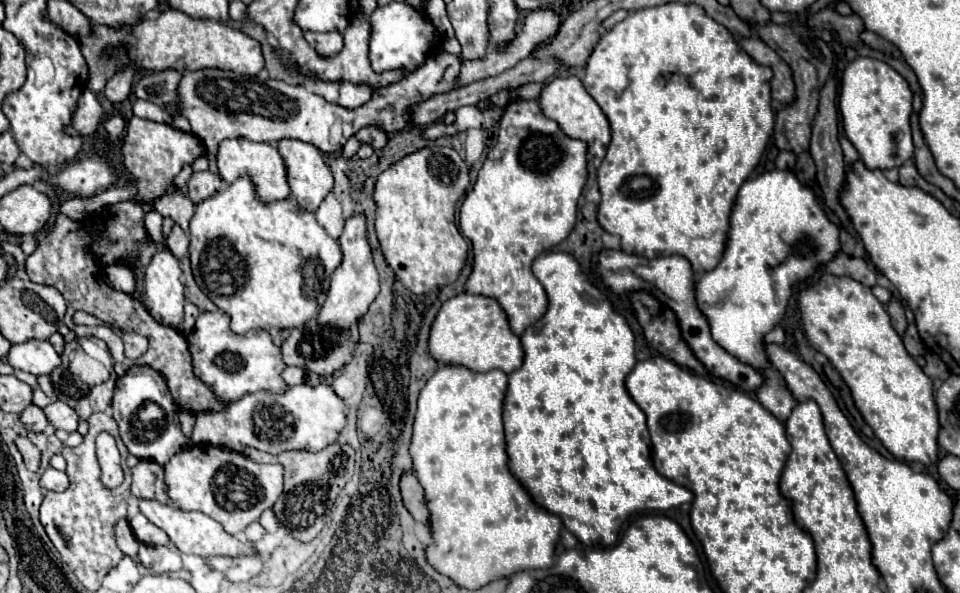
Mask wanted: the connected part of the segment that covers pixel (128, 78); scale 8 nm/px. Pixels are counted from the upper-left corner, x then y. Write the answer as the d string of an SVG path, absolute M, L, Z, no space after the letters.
M124 66L120 72L116 72L112 76L112 80L108 80L106 84L106 98L110 102L122 102L128 98L130 88L132 88L132 78L134 78L134 70L130 66Z

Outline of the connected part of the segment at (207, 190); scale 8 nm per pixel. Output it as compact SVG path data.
M212 170L194 172L188 180L188 196L194 204L198 204L200 200L216 194L222 186L224 186L224 182L220 180L220 176L216 172L212 172Z

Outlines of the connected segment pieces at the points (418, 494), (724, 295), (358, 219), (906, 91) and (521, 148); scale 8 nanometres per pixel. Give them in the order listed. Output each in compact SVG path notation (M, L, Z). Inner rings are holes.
M404 474L402 480L400 480L400 490L402 490L404 506L414 516L414 520L420 522L422 526L428 526L430 512L428 512L428 506L426 506L424 490L422 490L420 482L416 480L416 476L414 474Z
M774 168L742 184L736 204L732 208L726 252L714 270L706 272L696 280L698 306L710 322L712 338L732 356L736 356L742 364L756 368L764 376L764 384L756 390L758 402L766 410L770 410L780 422L788 420L792 408L796 406L796 400L788 390L780 372L776 372L776 368L768 364L768 356L764 352L764 336L784 318L794 288L814 278L818 266L826 266L828 262L832 262L838 256L838 252L840 252L840 228L826 216L822 202L814 194L814 190L804 186L790 170Z
M354 214L346 220L344 232L340 236L340 248L342 248L342 264L332 272L330 288L326 294L326 302L320 310L320 324L332 324L340 330L348 330L352 324L360 320L360 316L368 310L376 294L380 292L378 284L378 272L372 262L372 248L368 244L368 230L366 230L366 216Z
M858 56L846 66L840 92L840 114L848 140L870 170L898 168L912 158L912 90L908 82L886 62Z
M514 102L502 116L498 140L490 148L488 158L478 172L478 180L460 208L460 230L472 242L474 250L474 268L466 282L466 292L498 300L516 334L522 334L546 314L546 290L530 268L538 254L560 244L576 224L578 200L588 178L586 152L588 144L566 136L554 120L542 114L538 102Z

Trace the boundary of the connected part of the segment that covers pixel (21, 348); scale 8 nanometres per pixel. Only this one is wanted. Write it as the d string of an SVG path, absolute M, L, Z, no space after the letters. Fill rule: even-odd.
M30 340L24 344L12 344L8 352L8 362L14 370L24 370L36 376L50 374L58 364L60 356L46 340Z

